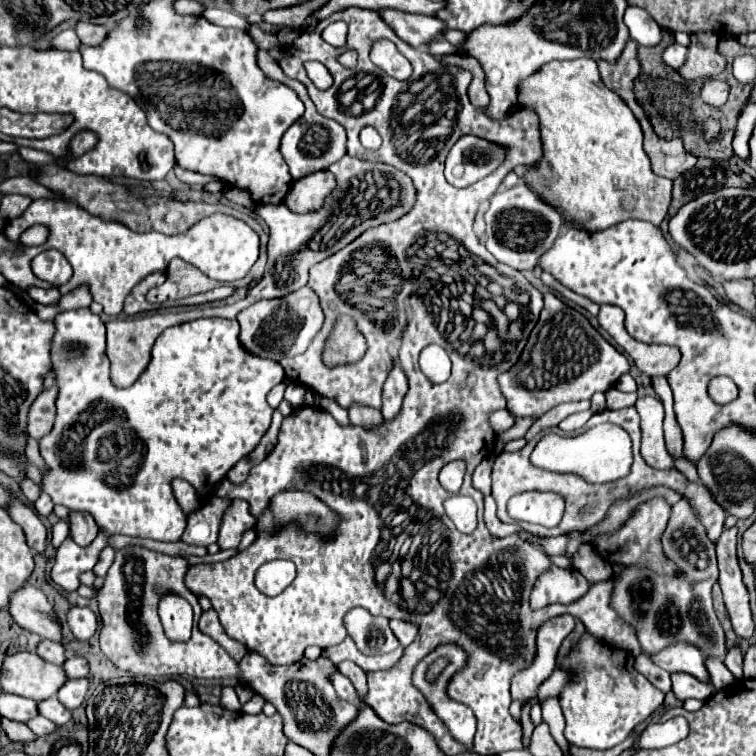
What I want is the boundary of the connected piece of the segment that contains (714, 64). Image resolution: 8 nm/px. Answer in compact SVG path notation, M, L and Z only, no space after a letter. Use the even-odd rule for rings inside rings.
M715 32L691 34L685 64L677 72L687 80L705 80L721 74L725 70L725 58L717 52L717 42L719 36Z

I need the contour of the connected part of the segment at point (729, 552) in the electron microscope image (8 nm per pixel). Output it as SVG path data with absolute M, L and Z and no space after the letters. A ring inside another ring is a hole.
M737 528L725 530L717 540L717 558L719 558L719 584L723 590L725 608L729 612L733 630L739 640L751 638L755 624L749 610L749 592L743 584L743 574L737 562Z

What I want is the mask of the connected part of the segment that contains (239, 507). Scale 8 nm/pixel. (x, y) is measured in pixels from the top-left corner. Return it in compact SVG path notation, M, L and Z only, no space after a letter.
M231 500L231 504L227 506L227 510L223 512L221 518L221 528L219 528L219 548L221 550L231 550L237 548L241 542L241 534L243 530L255 526L255 518L249 514L247 502L245 500Z

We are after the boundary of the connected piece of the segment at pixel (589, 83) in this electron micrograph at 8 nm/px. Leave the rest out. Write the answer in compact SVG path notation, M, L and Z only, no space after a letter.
M577 58L565 62L549 62L541 66L535 74L519 82L517 106L537 114L543 150L541 160L535 162L535 168L525 172L521 180L545 204L561 212L565 228L579 226L585 230L603 230L629 218L647 220L655 226L661 224L671 204L673 182L651 172L647 154L643 152L643 132L639 128L639 122L635 120L627 104L615 92L605 88L605 84L599 78L595 60Z

